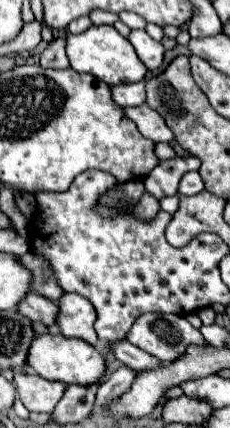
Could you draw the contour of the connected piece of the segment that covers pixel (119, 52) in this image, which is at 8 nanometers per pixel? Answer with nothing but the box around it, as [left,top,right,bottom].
[66,26,146,86]

